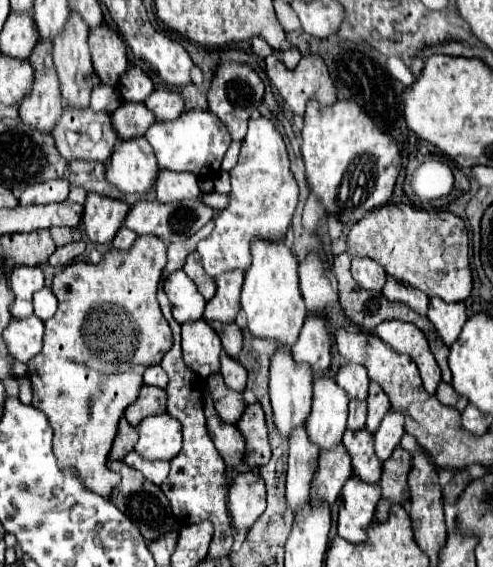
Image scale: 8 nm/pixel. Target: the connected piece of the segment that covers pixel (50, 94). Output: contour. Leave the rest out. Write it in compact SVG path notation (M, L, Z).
M38 41L28 61L34 69L34 83L26 99L20 103L20 117L42 133L52 133L54 123L62 113L60 83L52 63L52 43Z

